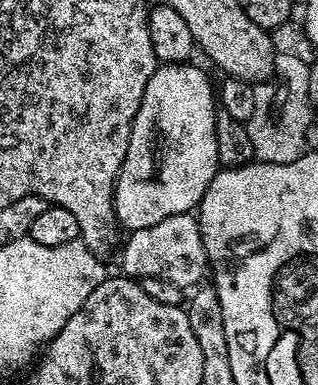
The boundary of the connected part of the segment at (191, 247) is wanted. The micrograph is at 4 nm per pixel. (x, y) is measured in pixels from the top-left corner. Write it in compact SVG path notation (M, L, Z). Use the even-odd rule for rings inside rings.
M192 212L179 215L171 215L170 218L163 219L162 222L155 223L154 226L143 227L132 230L128 234L129 242L125 245L125 250L121 253L120 272L126 277L140 279L142 277L158 277L167 283L175 283L181 289L188 290L190 287L197 287L202 284L203 278L209 269L207 251L203 245L203 235L197 222L196 216Z

